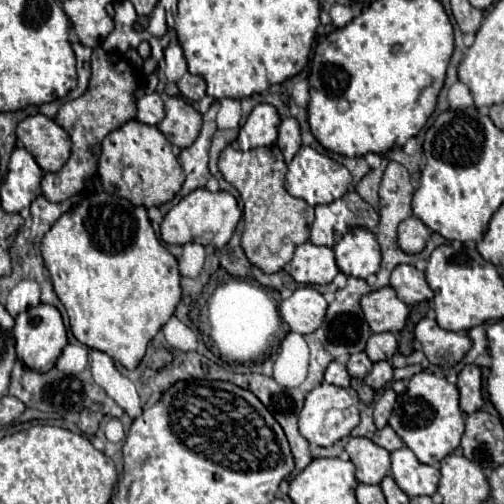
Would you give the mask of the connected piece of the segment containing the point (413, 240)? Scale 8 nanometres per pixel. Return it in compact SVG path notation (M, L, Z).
M409 216L407 220L403 220L399 224L399 230L397 230L397 236L399 236L399 248L407 254L417 254L425 248L427 240L431 238L431 232L429 228L415 216Z

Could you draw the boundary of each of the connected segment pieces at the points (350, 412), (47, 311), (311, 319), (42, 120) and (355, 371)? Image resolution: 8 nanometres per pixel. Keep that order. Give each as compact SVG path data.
M321 382L313 388L307 398L305 406L299 414L299 432L309 444L317 446L333 446L337 440L351 434L351 430L359 424L359 398L353 388L339 388L327 382Z
M39 304L35 308L29 308L27 312L19 314L15 318L15 348L17 348L17 358L31 370L37 372L47 372L55 366L61 350L67 346L67 332L61 320L61 314L55 306L49 304Z
M311 286L297 288L287 300L279 304L279 312L289 328L297 334L313 334L325 318L327 302Z
M43 114L21 120L17 126L17 138L43 172L59 172L69 158L69 134L55 120Z
M365 352L353 354L353 356L349 358L349 362L347 362L349 374L351 374L353 378L359 378L359 380L363 380L363 378L367 376L367 372L371 370L371 366L373 366L373 362L367 358Z

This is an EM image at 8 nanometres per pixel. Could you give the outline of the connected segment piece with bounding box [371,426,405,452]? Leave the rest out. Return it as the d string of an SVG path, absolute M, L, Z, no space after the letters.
M389 426L377 430L377 432L373 434L371 440L373 440L377 446L381 446L381 448L385 448L385 450L389 450L389 452L393 452L393 450L405 446L403 440L401 440L401 438L399 438L399 436L389 428Z

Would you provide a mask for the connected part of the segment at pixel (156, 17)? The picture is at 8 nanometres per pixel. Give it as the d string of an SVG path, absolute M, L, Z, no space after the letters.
M161 4L155 6L155 10L149 16L149 24L147 24L147 32L155 38L161 38L167 34L167 24L165 24L165 8Z

